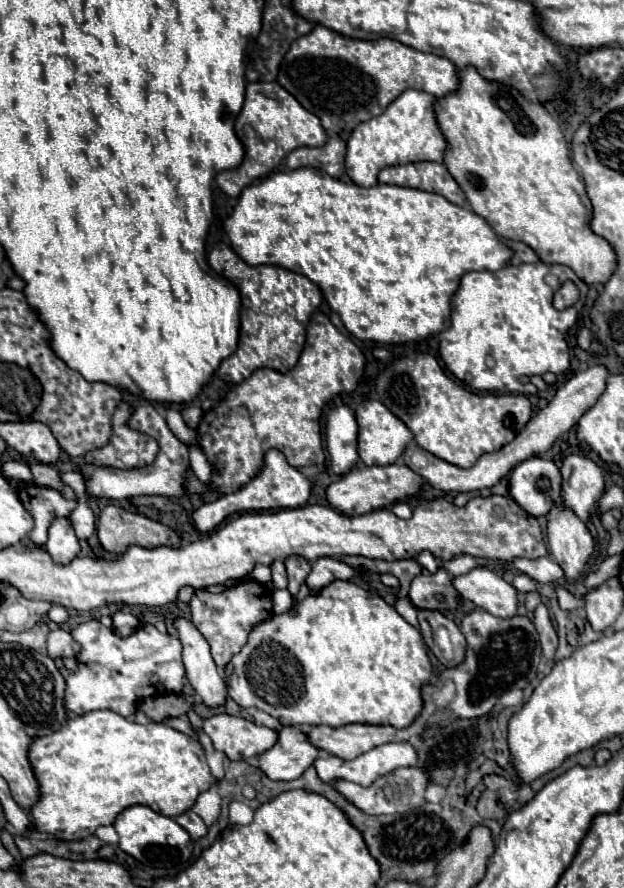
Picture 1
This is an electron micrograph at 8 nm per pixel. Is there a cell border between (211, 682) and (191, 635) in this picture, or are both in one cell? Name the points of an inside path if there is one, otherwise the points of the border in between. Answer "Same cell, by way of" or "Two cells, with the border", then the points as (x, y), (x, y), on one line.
Same cell, by way of (203, 661)

